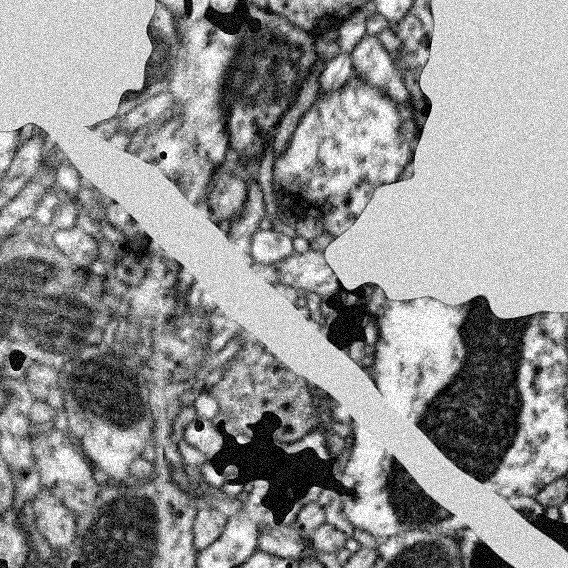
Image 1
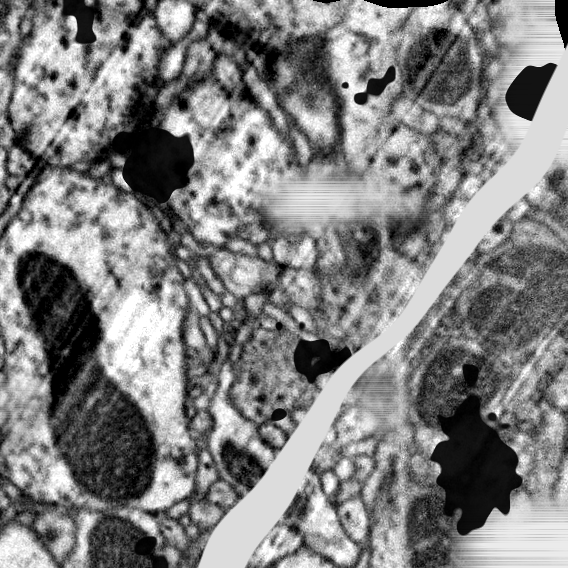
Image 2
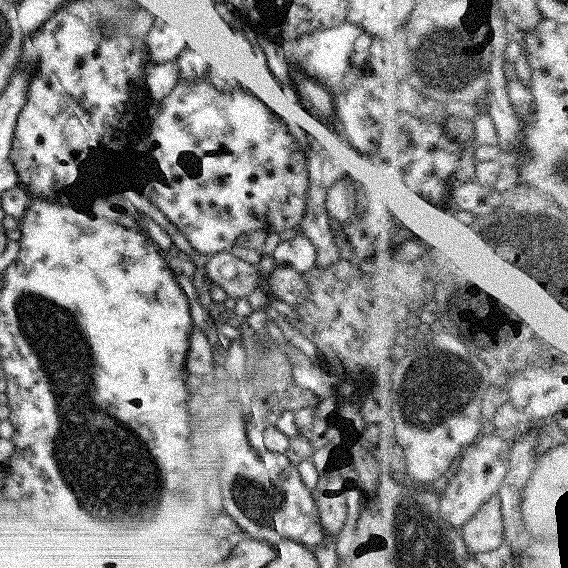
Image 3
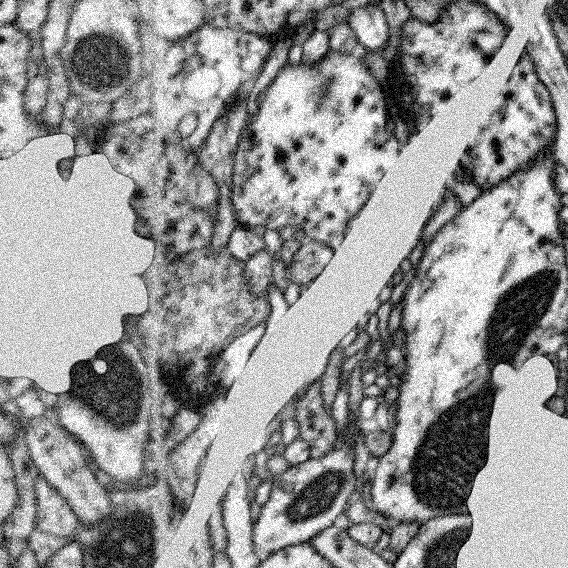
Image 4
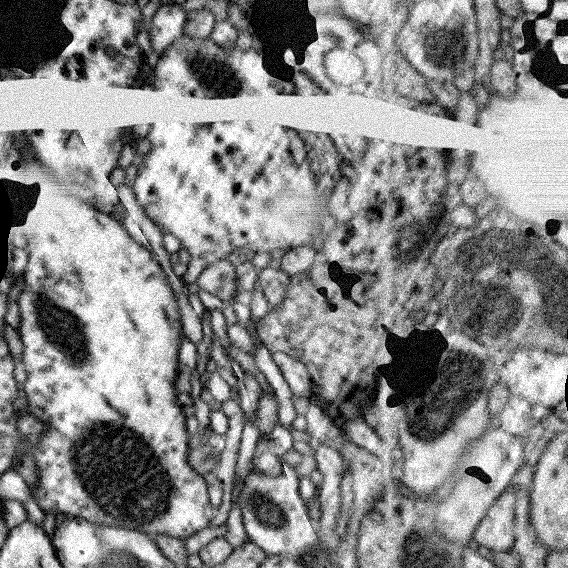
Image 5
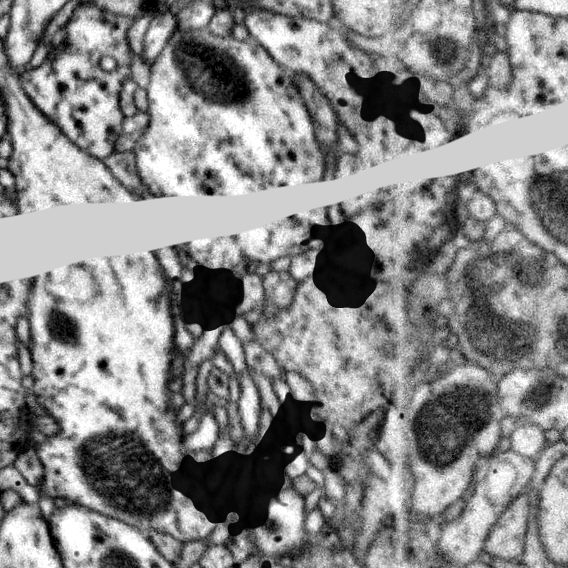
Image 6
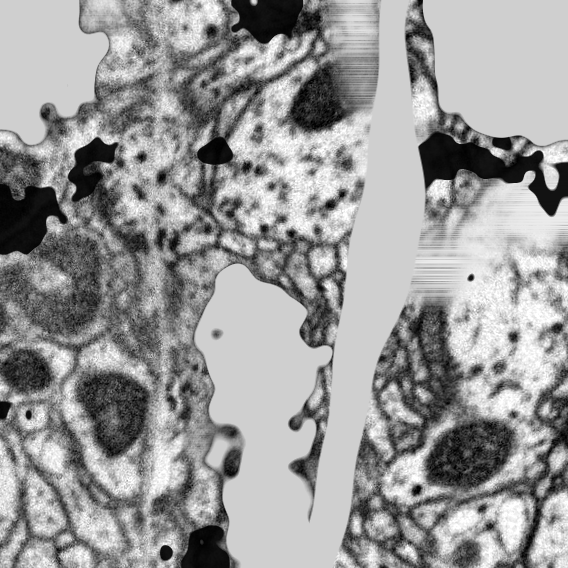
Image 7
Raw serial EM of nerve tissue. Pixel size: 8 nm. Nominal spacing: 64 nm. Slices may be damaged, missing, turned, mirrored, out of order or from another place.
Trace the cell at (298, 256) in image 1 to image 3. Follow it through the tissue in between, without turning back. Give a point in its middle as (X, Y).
(238, 279)

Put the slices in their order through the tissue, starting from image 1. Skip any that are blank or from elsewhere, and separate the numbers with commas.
1, 2, 3, 4, 5, 6, 7

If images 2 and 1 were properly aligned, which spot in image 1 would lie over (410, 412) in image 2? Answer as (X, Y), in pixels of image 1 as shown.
(152, 421)

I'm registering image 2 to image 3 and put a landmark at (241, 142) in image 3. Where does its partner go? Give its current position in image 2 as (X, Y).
(240, 135)

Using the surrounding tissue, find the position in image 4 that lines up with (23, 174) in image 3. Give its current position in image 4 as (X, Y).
(547, 151)

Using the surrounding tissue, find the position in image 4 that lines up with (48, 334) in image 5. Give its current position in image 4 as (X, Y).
(537, 312)

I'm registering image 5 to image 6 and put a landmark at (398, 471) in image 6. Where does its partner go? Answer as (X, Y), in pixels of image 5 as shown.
(385, 448)

